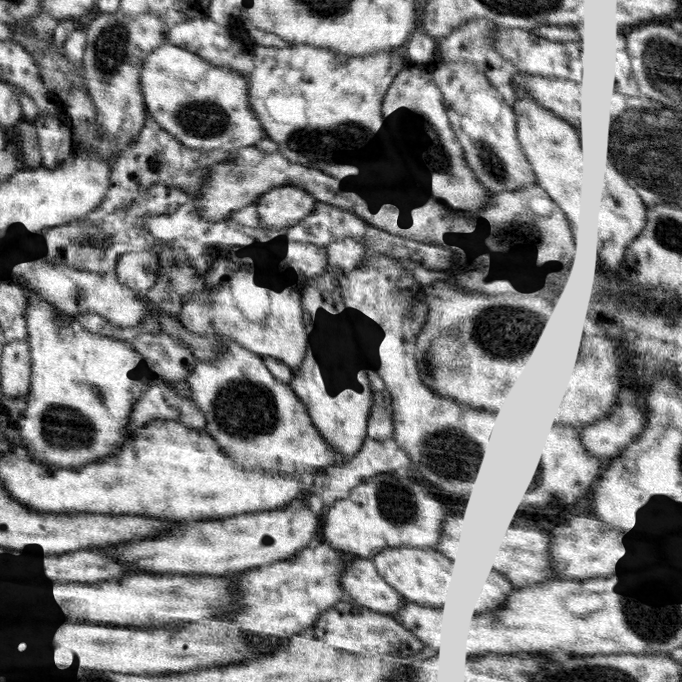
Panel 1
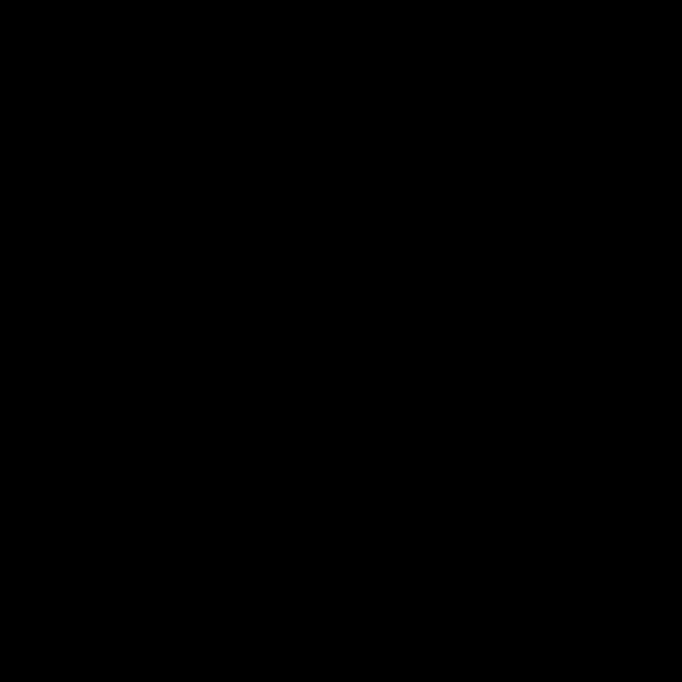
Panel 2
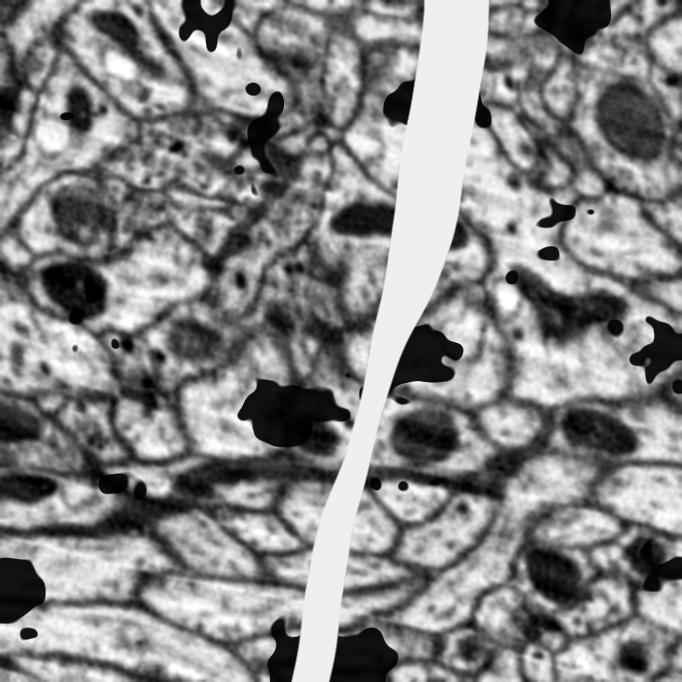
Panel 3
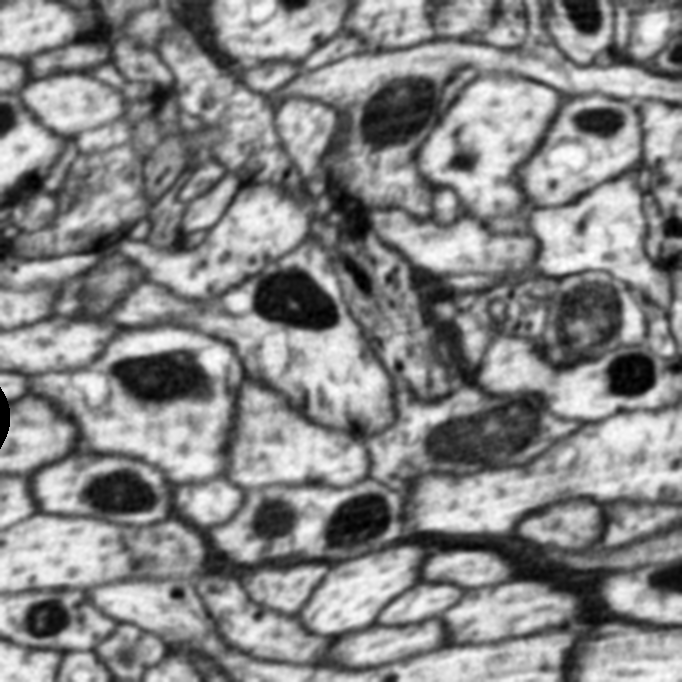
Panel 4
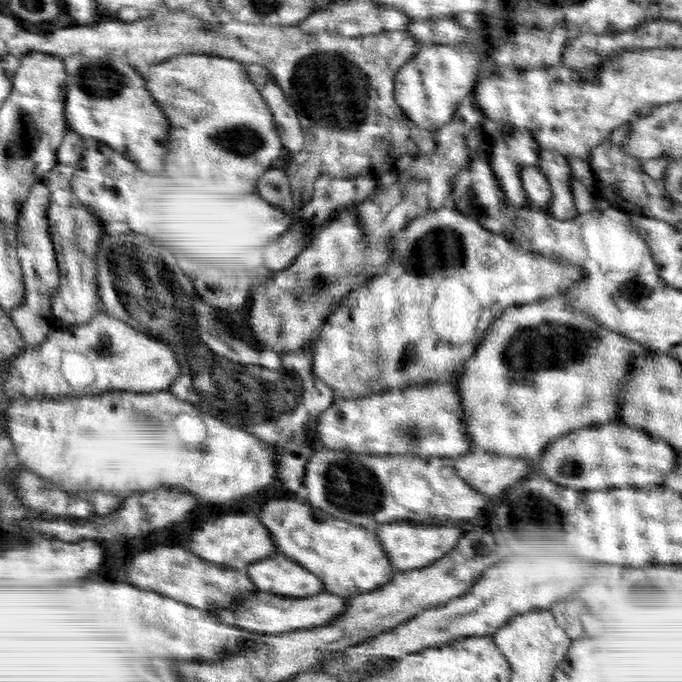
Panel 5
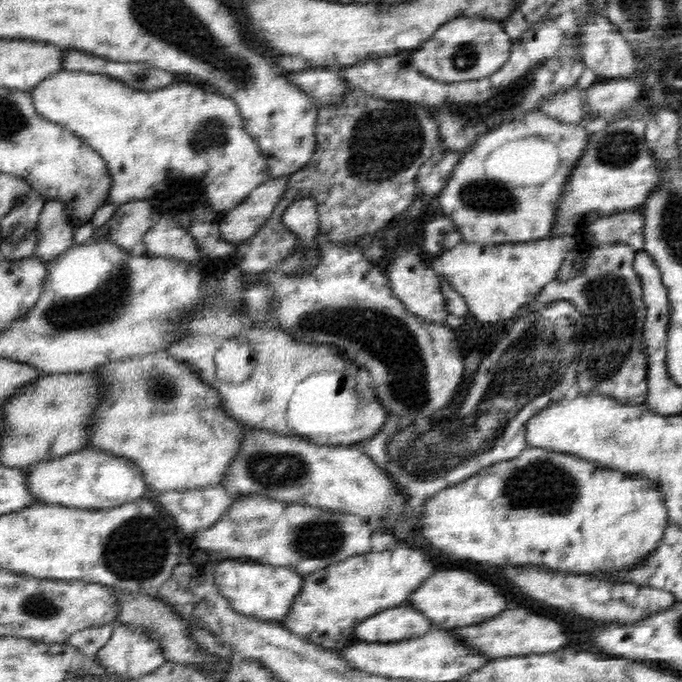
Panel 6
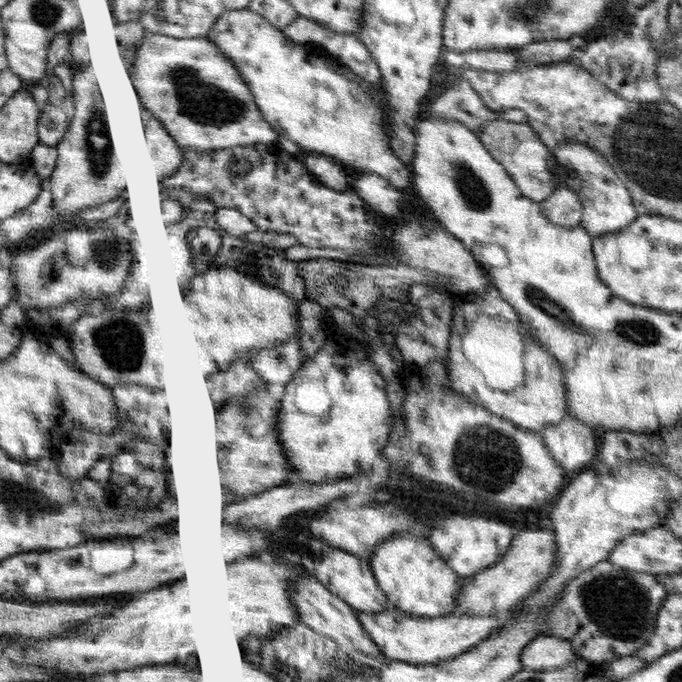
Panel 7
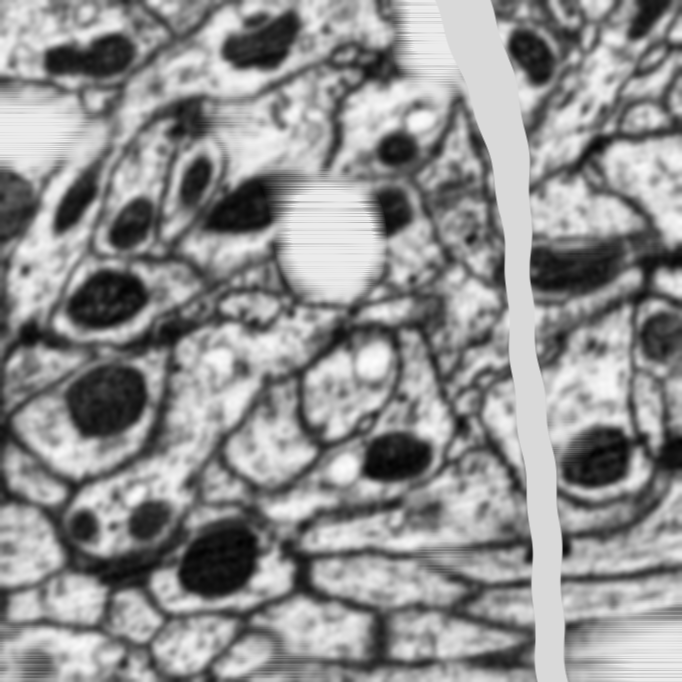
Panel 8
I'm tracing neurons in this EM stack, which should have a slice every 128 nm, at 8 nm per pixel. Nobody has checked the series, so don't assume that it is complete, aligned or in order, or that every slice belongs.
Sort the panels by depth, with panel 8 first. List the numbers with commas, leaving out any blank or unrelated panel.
8, 1, 7, 3, 4, 5, 6

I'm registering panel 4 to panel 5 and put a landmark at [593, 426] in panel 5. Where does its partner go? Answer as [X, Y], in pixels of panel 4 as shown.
[137, 458]

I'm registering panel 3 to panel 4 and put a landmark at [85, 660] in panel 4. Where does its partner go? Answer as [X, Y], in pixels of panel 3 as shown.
[592, 590]

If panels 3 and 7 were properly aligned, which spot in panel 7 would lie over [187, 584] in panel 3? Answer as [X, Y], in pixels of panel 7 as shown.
[269, 622]

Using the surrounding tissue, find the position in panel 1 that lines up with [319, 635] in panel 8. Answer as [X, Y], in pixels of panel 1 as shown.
[329, 584]

